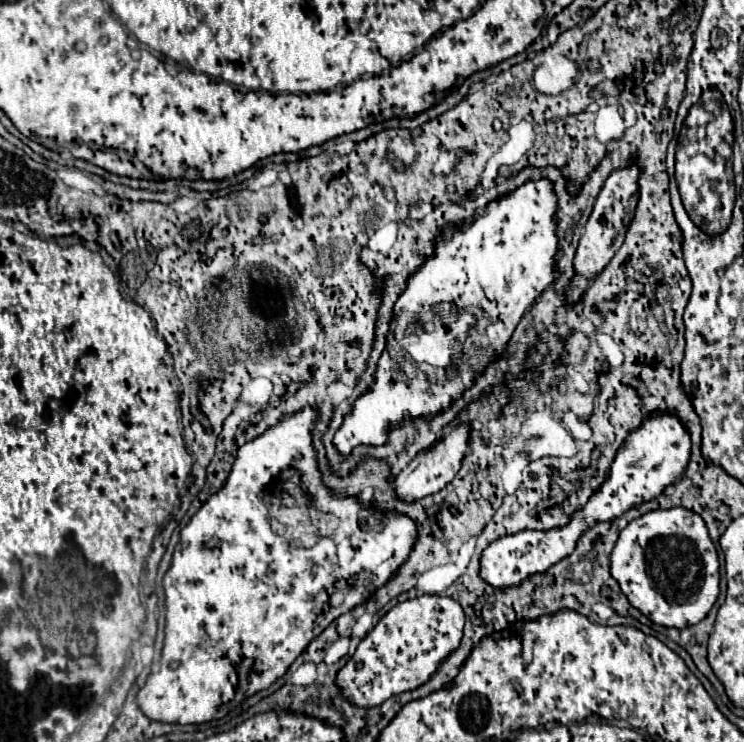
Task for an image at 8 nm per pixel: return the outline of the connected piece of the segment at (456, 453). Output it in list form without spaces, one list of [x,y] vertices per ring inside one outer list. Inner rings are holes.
[[[457,427],[451,435],[445,435],[443,439],[439,439],[437,443],[433,443],[427,451],[421,451],[395,479],[395,497],[399,501],[405,503],[413,503],[419,501],[427,495],[433,495],[437,491],[441,491],[459,471],[461,467],[461,459],[467,451],[467,439],[469,439],[469,429],[467,427]]]

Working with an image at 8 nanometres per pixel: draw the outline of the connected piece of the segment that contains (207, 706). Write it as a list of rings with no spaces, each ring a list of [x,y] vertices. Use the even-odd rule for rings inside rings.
[[[305,407],[303,411],[283,419],[277,427],[271,427],[269,431],[265,431],[265,435],[253,439],[253,443],[245,443],[243,447],[239,447],[237,451],[237,459],[233,463],[233,469],[231,469],[231,475],[227,477],[227,483],[225,487],[215,493],[195,515],[193,519],[189,521],[187,527],[181,529],[181,541],[179,545],[175,547],[175,553],[173,553],[173,563],[163,579],[163,587],[165,587],[165,597],[167,597],[167,627],[165,627],[165,647],[163,647],[163,657],[161,657],[161,663],[159,663],[159,669],[155,673],[151,673],[145,681],[145,685],[137,691],[137,705],[141,709],[143,715],[147,715],[151,721],[159,721],[159,723],[179,723],[179,725],[189,725],[189,723],[205,723],[205,721],[211,721],[211,719],[221,719],[225,717],[235,705],[239,705],[245,697],[261,691],[261,689],[267,689],[273,681],[277,681],[279,677],[283,677],[289,669],[289,665],[303,653],[303,649],[313,641],[315,637],[315,625],[317,625],[317,617],[327,613],[329,611],[329,597],[339,591],[341,587],[347,587],[347,593],[345,593],[345,599],[339,607],[335,607],[335,617],[343,615],[345,611],[353,609],[357,603],[363,603],[365,599],[369,599],[369,595],[373,595],[373,591],[381,585],[385,585],[393,573],[397,571],[397,567],[401,567],[401,563],[405,563],[411,547],[413,547],[413,535],[417,535],[417,527],[413,527],[413,521],[405,515],[381,515],[377,511],[373,511],[367,503],[359,501],[359,499],[337,499],[331,495],[329,489],[323,487],[321,483],[321,477],[319,477],[319,471],[315,467],[315,453],[313,453],[313,447],[311,447],[311,429],[313,429],[313,419],[315,419],[315,411],[311,407]],[[287,467],[293,467],[299,471],[301,475],[301,485],[305,489],[305,493],[313,499],[315,507],[321,511],[321,513],[329,513],[329,515],[335,515],[339,525],[337,529],[329,535],[329,537],[323,537],[321,541],[317,541],[313,547],[295,547],[291,545],[285,537],[279,537],[277,533],[273,533],[271,529],[271,521],[269,521],[269,507],[263,503],[263,499],[259,497],[261,491],[265,491],[267,485],[271,485],[279,473],[283,473]]]

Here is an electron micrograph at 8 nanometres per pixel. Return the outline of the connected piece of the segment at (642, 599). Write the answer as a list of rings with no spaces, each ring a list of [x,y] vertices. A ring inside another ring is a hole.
[[[685,509],[649,511],[631,521],[611,553],[611,575],[629,603],[655,625],[685,629],[707,617],[719,597],[719,561],[703,519]]]

